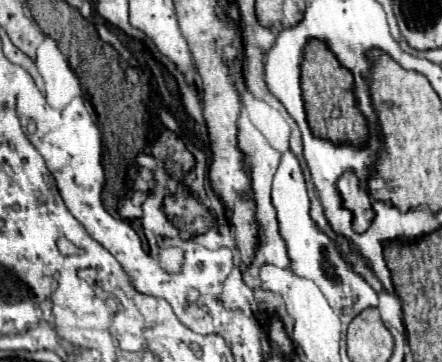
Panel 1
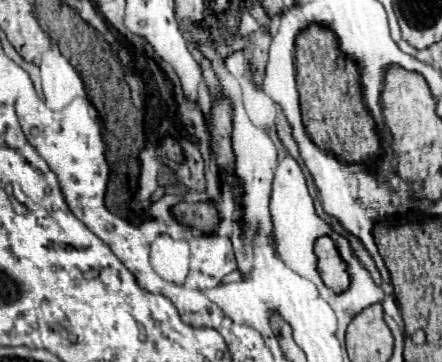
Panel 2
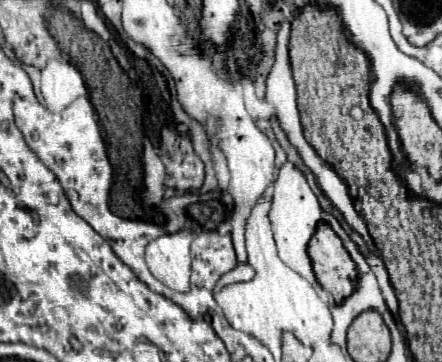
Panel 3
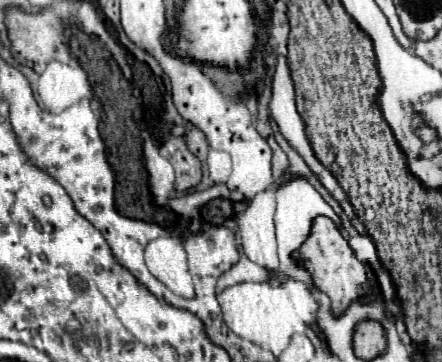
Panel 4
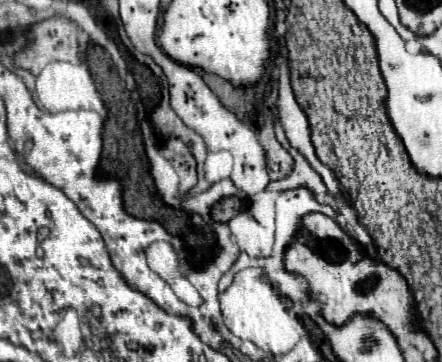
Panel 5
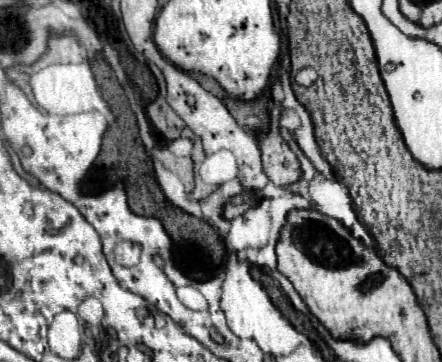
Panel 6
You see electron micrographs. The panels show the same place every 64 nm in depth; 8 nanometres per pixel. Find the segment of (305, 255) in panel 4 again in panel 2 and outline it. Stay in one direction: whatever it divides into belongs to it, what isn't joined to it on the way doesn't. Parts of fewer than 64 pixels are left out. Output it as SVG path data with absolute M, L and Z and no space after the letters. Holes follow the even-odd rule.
M322 236L320 240L316 240L314 252L318 256L318 272L324 284L334 292L342 292L344 288L348 288L350 278L346 272L346 264L340 260L334 242L328 236Z

